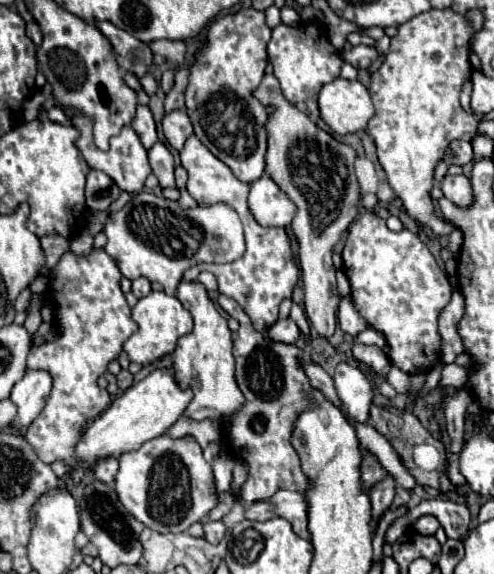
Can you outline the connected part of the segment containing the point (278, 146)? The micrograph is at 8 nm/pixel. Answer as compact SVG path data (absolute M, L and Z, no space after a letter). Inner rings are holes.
M265 74L259 88L253 92L263 104L277 106L269 116L269 148L265 172L279 184L279 188L297 204L297 216L293 218L293 232L299 242L299 264L305 290L305 312L311 326L321 338L331 338L337 328L339 292L335 284L335 266L331 262L333 246L341 234L359 214L359 184L355 178L353 162L355 150L337 142L329 132L315 126L307 114L289 104L273 74Z

